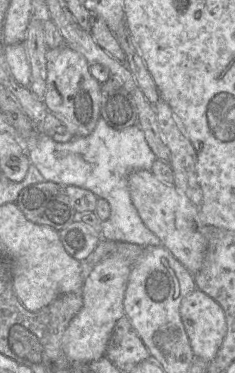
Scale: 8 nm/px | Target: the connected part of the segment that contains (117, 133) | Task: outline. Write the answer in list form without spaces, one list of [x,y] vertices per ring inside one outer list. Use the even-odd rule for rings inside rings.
[[[100,118],[90,135],[75,137],[67,143],[58,143],[43,134],[32,134],[18,144],[45,181],[89,190],[109,203],[110,216],[102,222],[102,239],[141,247],[161,246],[160,239],[141,220],[128,188],[129,174],[136,170],[150,171],[157,159],[138,124],[115,130]]]

